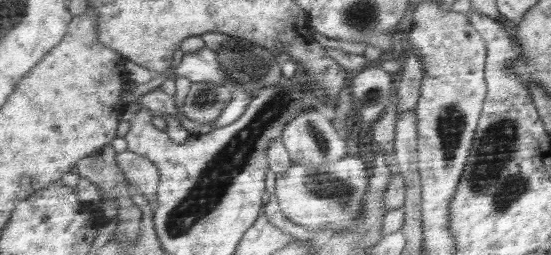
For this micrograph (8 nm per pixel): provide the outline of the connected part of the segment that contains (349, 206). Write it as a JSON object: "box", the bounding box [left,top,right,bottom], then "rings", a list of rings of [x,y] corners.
{"box":[274,154,370,234],"rings":[[[347,154],[329,169],[310,172],[297,163],[275,183],[274,195],[277,196],[281,214],[285,219],[310,231],[339,234],[349,232],[358,225],[366,205],[366,193],[370,191],[367,163],[358,154]]]}

